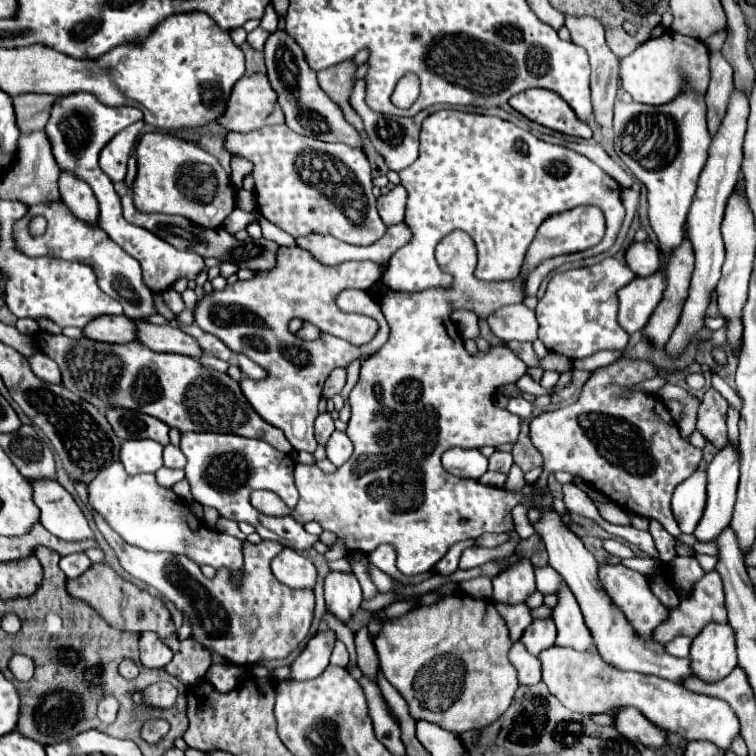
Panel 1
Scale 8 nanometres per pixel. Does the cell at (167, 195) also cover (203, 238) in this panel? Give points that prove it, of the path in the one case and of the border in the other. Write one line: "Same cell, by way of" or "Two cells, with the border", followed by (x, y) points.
Two cells, with the border (130, 192), (133, 194), (134, 207), (139, 212), (181, 215), (182, 217), (187, 217), (194, 225), (211, 230), (219, 229), (222, 226)

